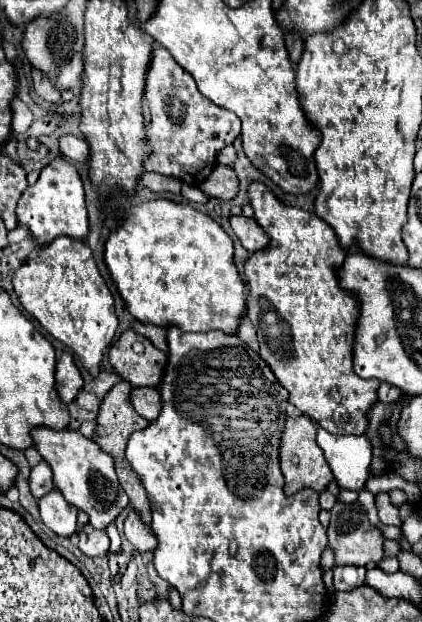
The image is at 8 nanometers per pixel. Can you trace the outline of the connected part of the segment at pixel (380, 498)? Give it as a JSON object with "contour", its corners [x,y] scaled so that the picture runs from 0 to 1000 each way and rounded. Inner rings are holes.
{"contour":[[[903,791],[903,794],[889,797],[889,814],[893,814],[893,823],[898,823],[898,836],[903,836],[903,842],[950,849],[955,839],[950,839],[950,833],[945,833],[945,817],[927,810],[917,791]]]}

